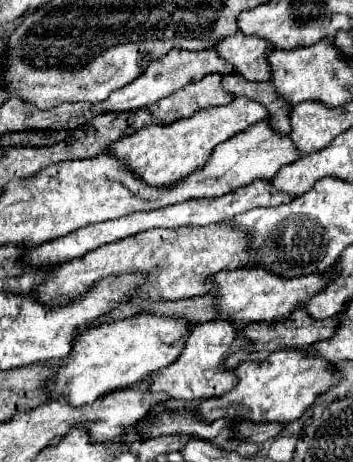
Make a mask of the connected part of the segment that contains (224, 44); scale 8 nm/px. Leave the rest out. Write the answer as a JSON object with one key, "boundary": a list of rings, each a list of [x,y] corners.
{"boundary":[[[241,31],[233,37],[217,43],[217,53],[235,67],[235,73],[241,73],[249,81],[267,81],[269,79],[269,55],[275,47],[269,47],[265,39],[243,35]]]}

